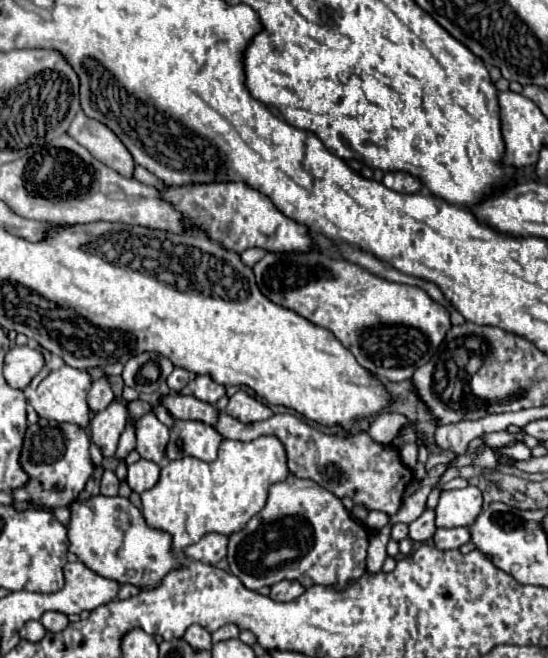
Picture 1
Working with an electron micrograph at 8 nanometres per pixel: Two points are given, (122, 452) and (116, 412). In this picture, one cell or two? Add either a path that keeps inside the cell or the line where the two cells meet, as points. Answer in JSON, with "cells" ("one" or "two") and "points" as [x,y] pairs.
{"cells":"two","points":[[115,456],[120,436],[122,435],[122,432],[124,432],[125,430],[129,417]]}

